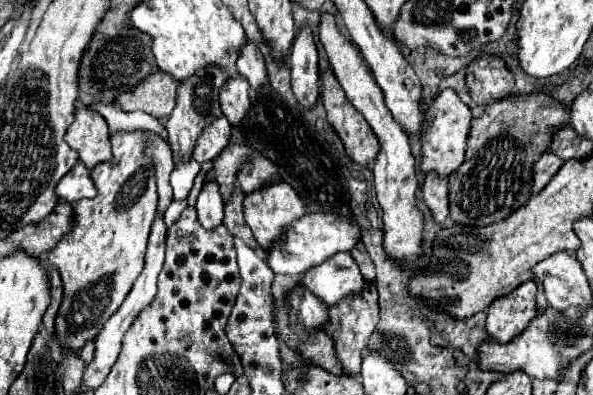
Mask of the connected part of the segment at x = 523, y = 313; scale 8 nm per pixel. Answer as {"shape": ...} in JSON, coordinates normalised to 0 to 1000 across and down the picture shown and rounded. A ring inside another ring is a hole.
{"shape":[[[890,709],[860,744],[836,754],[823,780],[820,835],[840,866],[860,866],[904,800],[904,714]]]}

